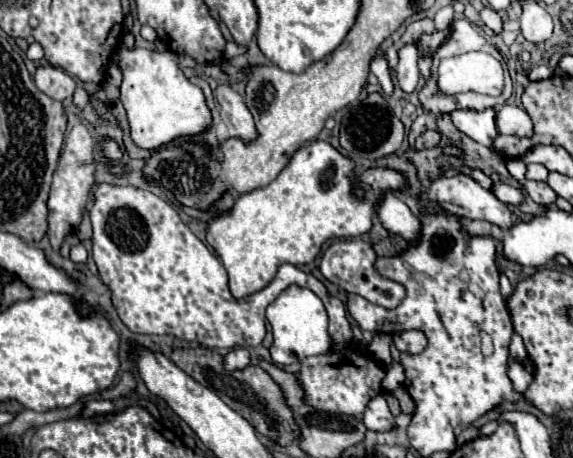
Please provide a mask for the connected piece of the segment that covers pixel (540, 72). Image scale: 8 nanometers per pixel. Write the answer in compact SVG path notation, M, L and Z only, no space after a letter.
M534 66L532 70L530 70L530 74L528 74L528 78L530 80L544 80L544 78L552 78L554 76L554 70L550 68L550 66Z

